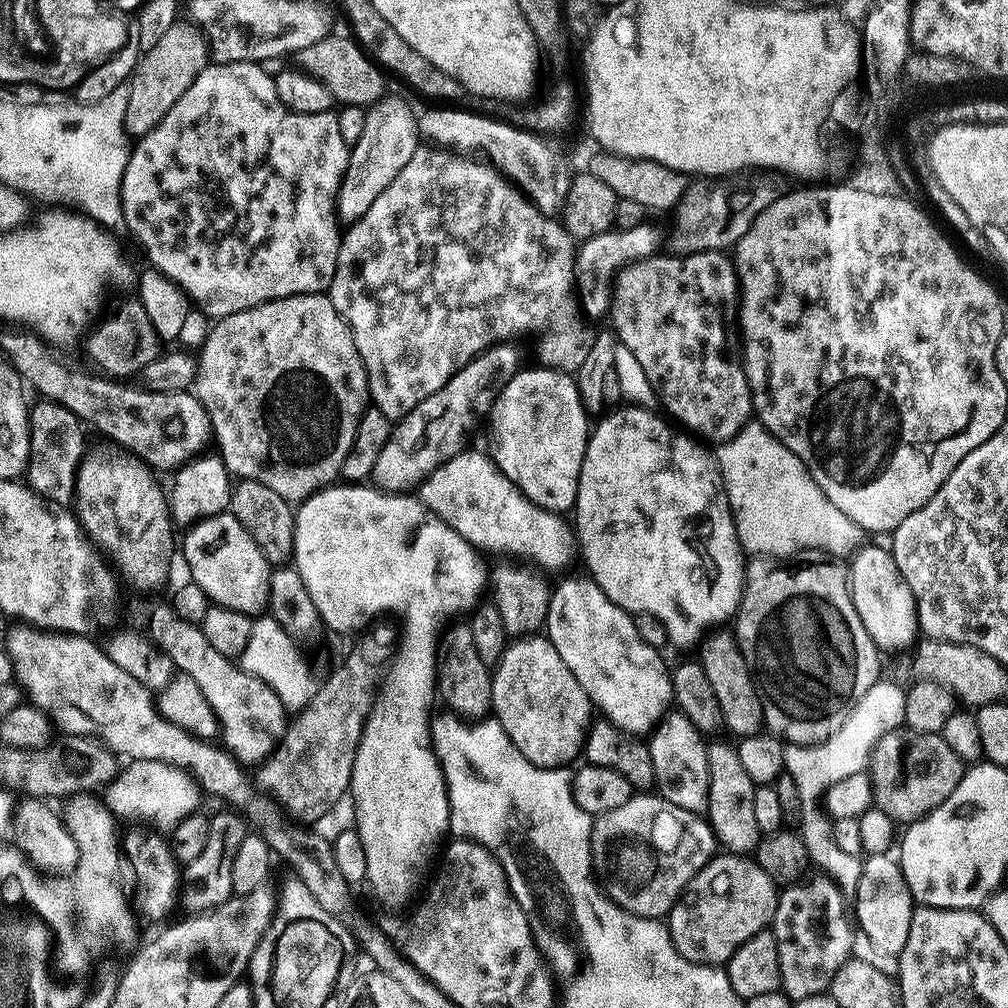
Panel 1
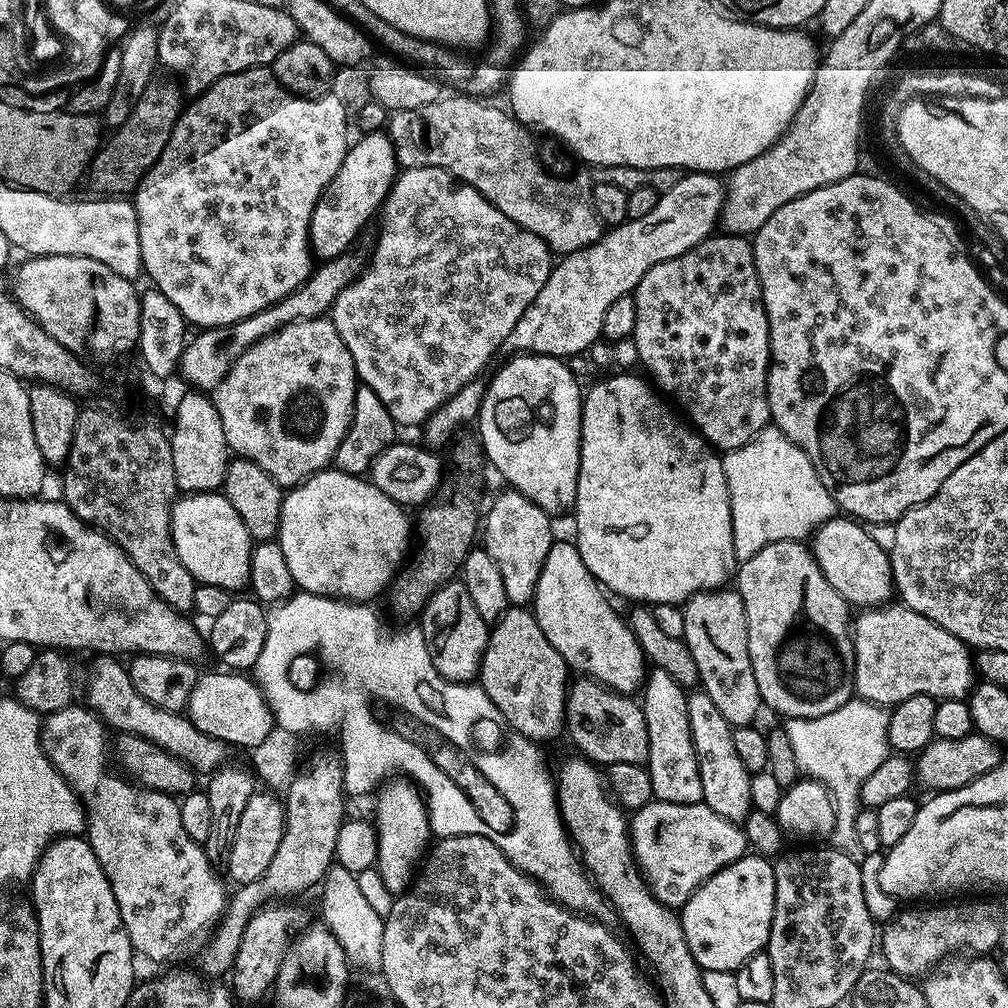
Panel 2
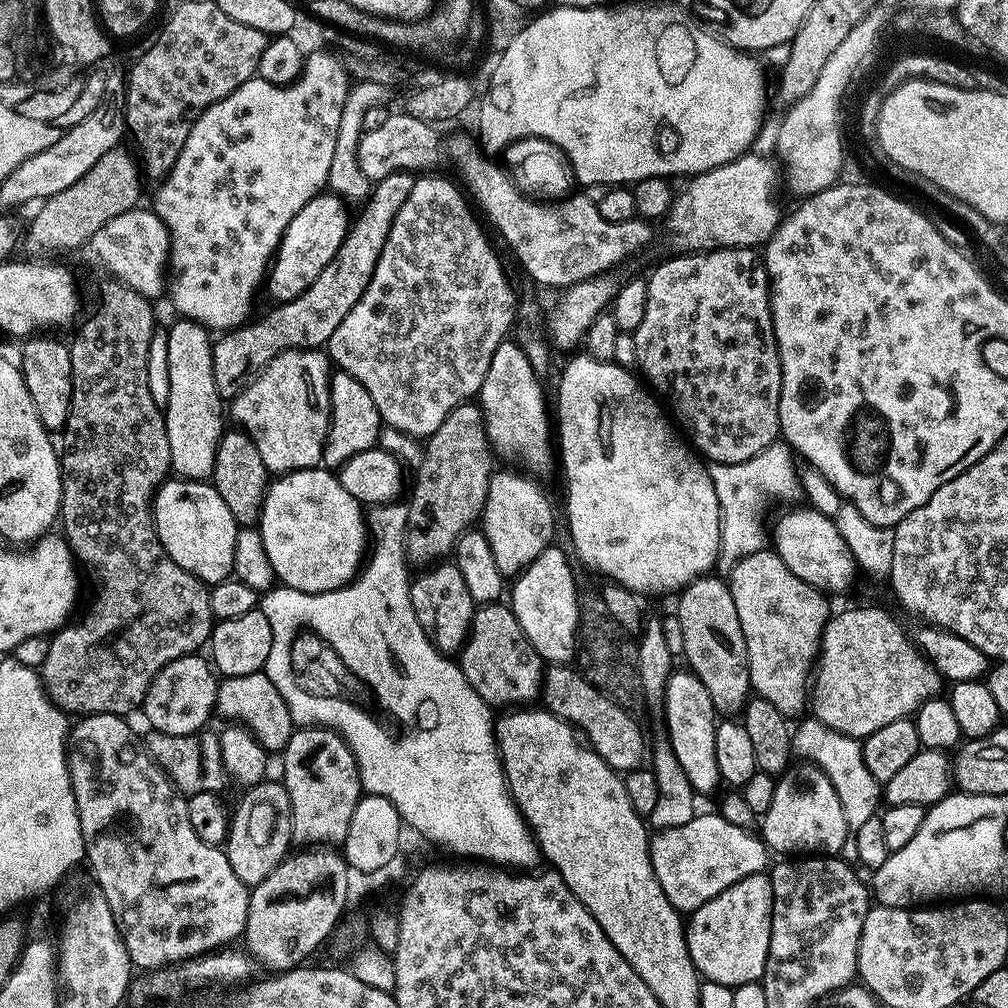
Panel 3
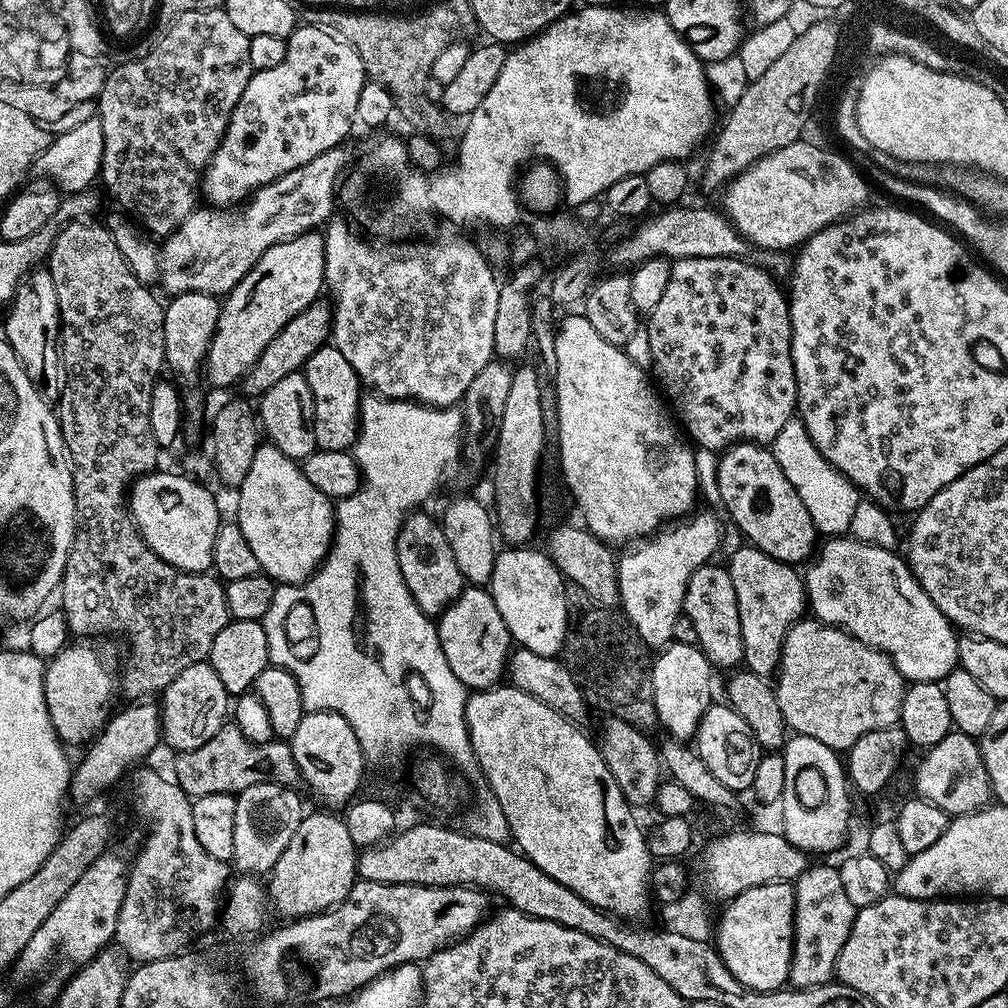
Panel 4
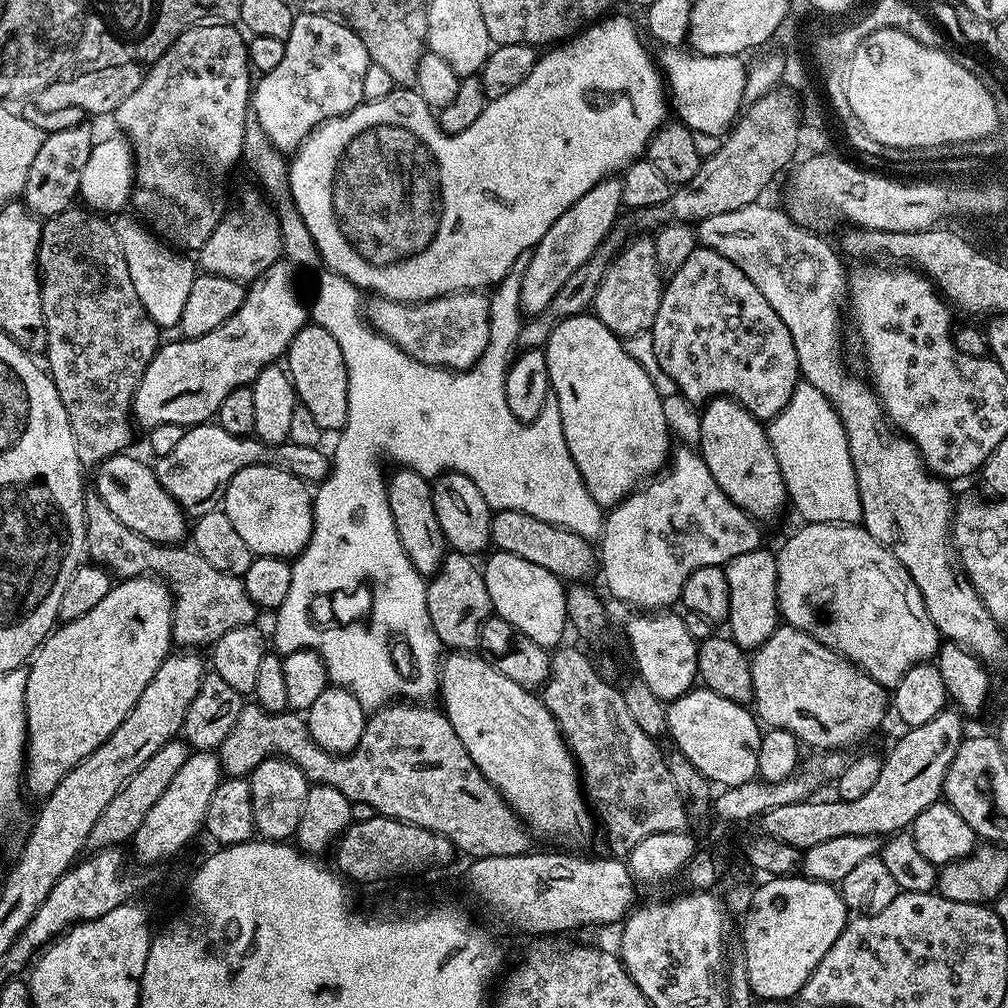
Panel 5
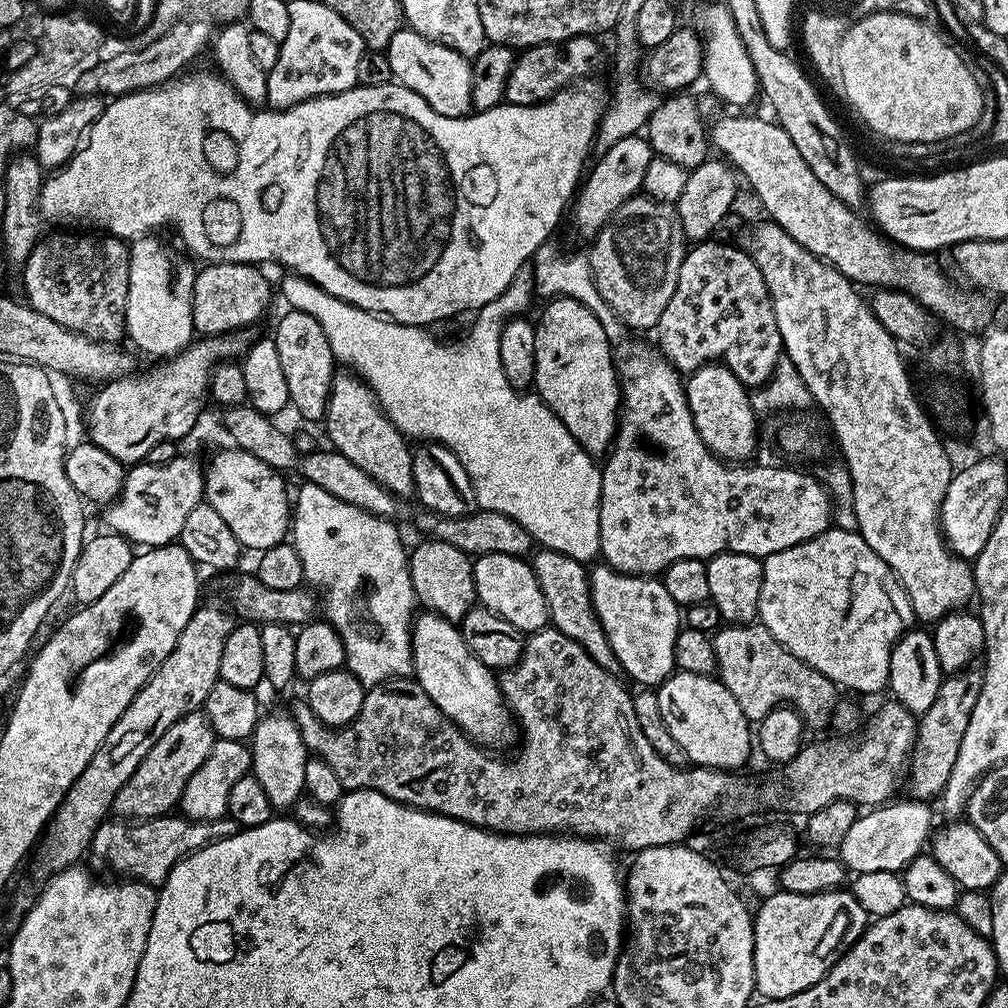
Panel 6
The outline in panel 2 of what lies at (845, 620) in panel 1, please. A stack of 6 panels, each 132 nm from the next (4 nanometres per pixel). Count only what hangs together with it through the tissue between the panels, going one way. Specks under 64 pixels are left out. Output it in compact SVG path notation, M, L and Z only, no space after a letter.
M783 540L758 550L758 554L754 554L749 560L745 560L739 565L734 576L734 588L735 591L740 593L746 610L750 660L754 666L754 678L758 682L760 699L765 709L773 708L780 715L780 718L791 718L793 716L818 718L822 714L830 714L834 710L838 710L838 706L842 706L847 700L853 699L856 686L856 645L854 643L854 632L850 627L850 616L848 620L850 605L847 600L841 598L838 590L834 590L834 586L830 586L830 582L826 582L818 562L812 554L812 549L807 543L798 540Z

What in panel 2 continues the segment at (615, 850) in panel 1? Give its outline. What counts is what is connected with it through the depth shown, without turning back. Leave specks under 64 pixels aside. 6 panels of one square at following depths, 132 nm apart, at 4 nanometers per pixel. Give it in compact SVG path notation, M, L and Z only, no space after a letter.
M656 800L644 808L635 809L630 816L630 844L634 849L634 859L637 865L642 869L643 875L651 887L652 895L655 896L657 900L661 900L663 904L669 906L683 906L683 904L688 901L689 896L691 896L709 876L713 876L716 872L721 872L724 867L728 864L733 864L735 860L739 860L746 852L746 837L743 827L741 827L739 823L722 818L717 812L710 810L708 805L703 802L698 804L668 804L665 800Z

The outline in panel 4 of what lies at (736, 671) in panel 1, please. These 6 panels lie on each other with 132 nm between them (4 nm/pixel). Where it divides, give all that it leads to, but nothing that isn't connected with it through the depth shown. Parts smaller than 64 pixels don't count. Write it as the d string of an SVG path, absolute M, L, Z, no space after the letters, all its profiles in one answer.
M709 562L693 574L686 586L683 615L693 623L697 634L696 644L713 666L732 670L743 661L744 643L738 618L738 598L734 594L734 582L727 567L720 565L719 568L716 562Z

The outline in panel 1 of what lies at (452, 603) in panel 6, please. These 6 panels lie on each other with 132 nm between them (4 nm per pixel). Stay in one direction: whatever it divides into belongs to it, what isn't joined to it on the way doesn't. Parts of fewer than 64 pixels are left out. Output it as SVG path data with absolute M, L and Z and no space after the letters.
M529 634L509 643L502 658L491 669L492 673L492 712L494 718L506 730L510 742L525 758L539 768L564 768L584 748L588 727L592 724L594 705L591 698L578 686L578 678L570 674L570 666L562 662L558 650L544 634Z

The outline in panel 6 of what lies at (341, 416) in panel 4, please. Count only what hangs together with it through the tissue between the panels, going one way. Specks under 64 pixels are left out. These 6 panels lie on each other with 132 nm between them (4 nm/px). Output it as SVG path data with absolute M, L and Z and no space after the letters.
M285 311L285 316L276 324L274 339L278 346L278 358L286 373L286 390L289 405L304 420L323 421L332 393L332 379L338 371L338 361L331 352L329 339L322 326L310 316L298 311Z

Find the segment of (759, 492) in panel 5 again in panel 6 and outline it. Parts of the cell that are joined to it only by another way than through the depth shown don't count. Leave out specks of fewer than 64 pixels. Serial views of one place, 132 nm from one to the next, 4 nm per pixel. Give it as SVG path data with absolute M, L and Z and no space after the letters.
M722 363L704 364L686 380L690 414L710 451L725 462L748 462L756 448L756 420L749 389Z

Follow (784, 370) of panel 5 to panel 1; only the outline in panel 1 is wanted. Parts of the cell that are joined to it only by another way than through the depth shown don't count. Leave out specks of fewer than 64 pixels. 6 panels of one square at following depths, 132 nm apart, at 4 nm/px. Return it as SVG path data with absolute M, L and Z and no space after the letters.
M724 250L664 255L635 260L616 273L610 285L611 327L619 343L638 358L659 403L664 403L663 411L677 425L705 441L733 440L754 416L752 391L743 363L732 360L728 349L728 319L733 319L737 311L740 290L733 257Z

